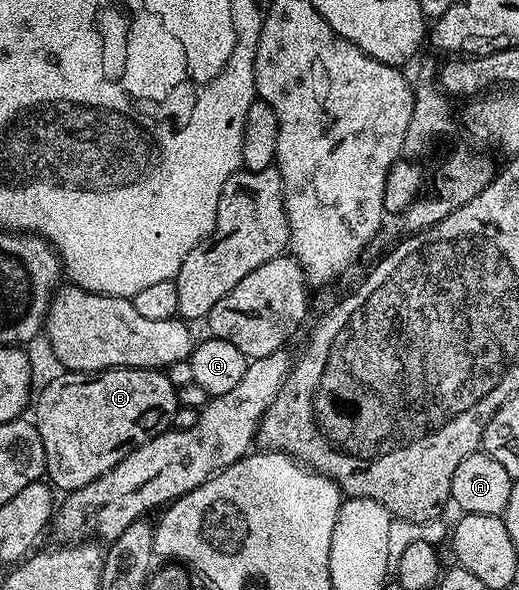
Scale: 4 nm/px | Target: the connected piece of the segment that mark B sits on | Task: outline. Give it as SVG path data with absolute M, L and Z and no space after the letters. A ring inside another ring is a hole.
M104 368L101 372L65 370L60 374L62 376L55 377L38 396L36 393L31 408L32 423L39 430L39 438L43 438L45 476L58 493L68 494L87 486L87 482L95 482L95 478L107 474L111 466L123 462L131 450L173 428L175 412L179 407L178 389L173 387L164 371L156 368Z

